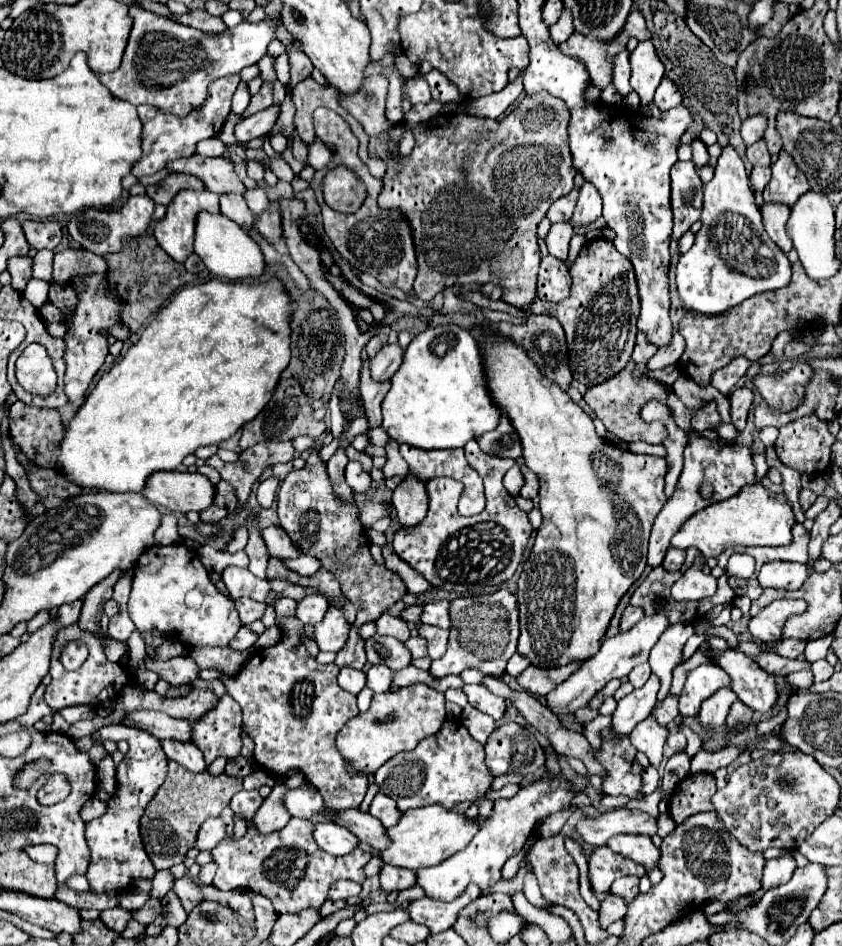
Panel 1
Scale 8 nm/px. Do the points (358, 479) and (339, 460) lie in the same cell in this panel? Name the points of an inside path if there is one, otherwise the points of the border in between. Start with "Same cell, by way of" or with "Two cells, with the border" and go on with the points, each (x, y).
Two cells, with the border (350, 461), (347, 463), (344, 476), (347, 485), (349, 485), (349, 487), (351, 487), (351, 489), (353, 489), (354, 492)

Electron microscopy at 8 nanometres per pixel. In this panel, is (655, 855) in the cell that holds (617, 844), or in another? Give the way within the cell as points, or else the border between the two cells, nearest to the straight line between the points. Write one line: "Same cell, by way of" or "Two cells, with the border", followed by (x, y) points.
Same cell, by way of (636, 849)

